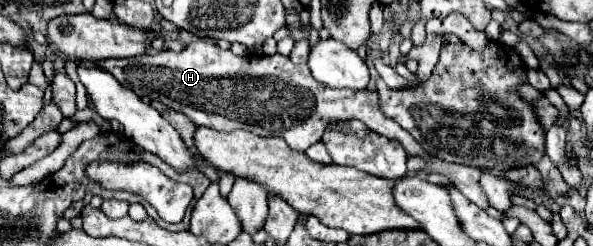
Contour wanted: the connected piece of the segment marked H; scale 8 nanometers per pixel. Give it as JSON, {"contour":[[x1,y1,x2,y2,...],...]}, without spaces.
{"contour":[[212,40,192,42,184,52,176,54,162,50,160,54,144,54,134,58,112,58,102,60,100,68,108,68,124,88,136,92,138,96,148,96,158,100,172,110,186,114,196,126,208,126,222,132,232,130,250,130,258,136,280,136,288,142,292,150,304,152,308,146,316,144,326,126,336,120,362,120,370,130,398,140,408,156,422,156,428,164,426,170,444,174,452,180,458,190,476,206,490,208,488,198,480,188,480,170,446,164,436,156,426,154,420,144,396,124,392,118,380,112,378,90,360,90,352,92,348,88,328,88,314,80,306,64,294,64,288,56,236,56,230,50,220,50]]}

